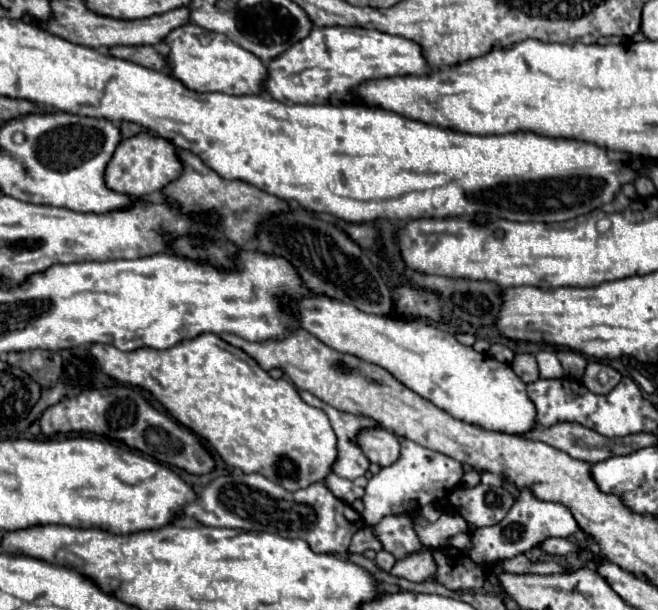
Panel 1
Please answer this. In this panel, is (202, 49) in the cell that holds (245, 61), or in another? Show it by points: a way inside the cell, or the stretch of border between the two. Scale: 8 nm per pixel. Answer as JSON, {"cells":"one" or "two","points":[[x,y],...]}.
{"cells":"one","points":[[242,56]]}

